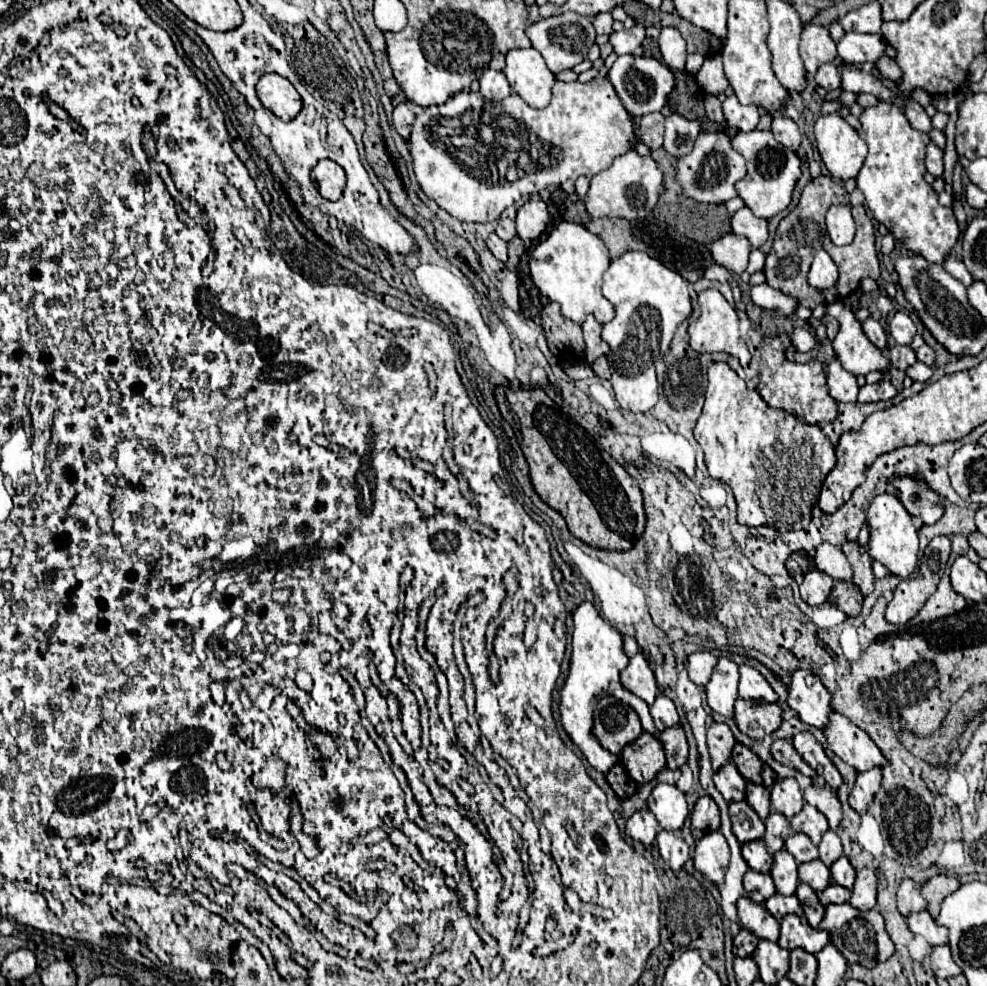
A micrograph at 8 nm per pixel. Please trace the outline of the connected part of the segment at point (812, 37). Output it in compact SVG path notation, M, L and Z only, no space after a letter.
M805 24L801 34L801 58L807 74L815 74L821 64L833 62L835 56L835 42L831 40L829 30L823 26Z

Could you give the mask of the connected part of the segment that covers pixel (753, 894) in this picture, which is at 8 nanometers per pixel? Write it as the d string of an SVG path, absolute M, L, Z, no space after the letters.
M751 868L743 876L743 886L745 886L747 896L759 904L763 904L769 896L775 894L775 886L773 886L771 876L757 872L757 870L751 870Z

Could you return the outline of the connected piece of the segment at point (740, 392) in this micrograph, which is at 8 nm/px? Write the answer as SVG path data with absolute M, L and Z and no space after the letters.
M723 362L709 364L709 384L705 390L703 414L695 426L695 440L705 452L709 476L731 486L737 500L737 522L745 526L769 526L779 532L801 530L811 520L811 510L819 500L825 476L835 466L835 448L817 424L801 422L797 416L771 408L755 390L747 390L745 382Z

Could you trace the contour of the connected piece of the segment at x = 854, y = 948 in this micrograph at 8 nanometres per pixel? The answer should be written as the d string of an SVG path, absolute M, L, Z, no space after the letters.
M829 904L825 908L825 916L819 924L821 930L829 932L831 942L837 946L837 950L849 960L849 962L857 962L865 968L873 968L877 962L887 960L893 952L895 946L891 942L891 938L885 932L883 926L883 916L877 910L867 910L867 912L859 912L857 908L845 904Z

